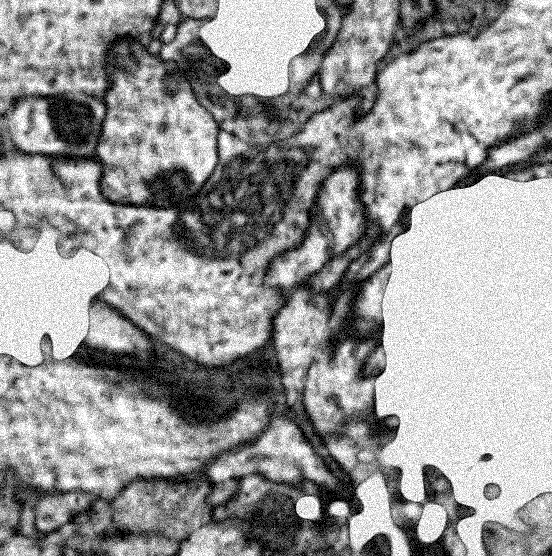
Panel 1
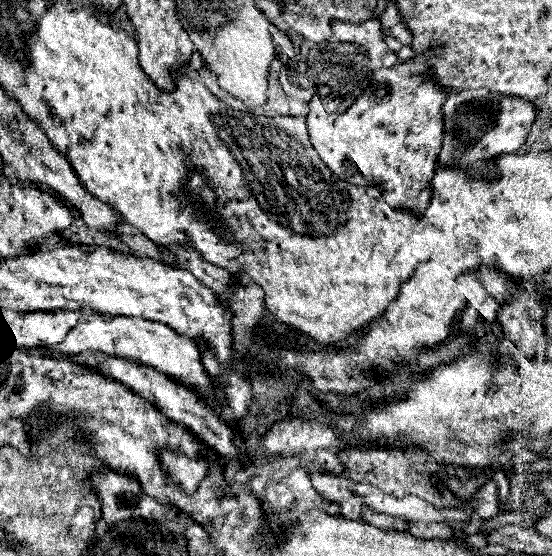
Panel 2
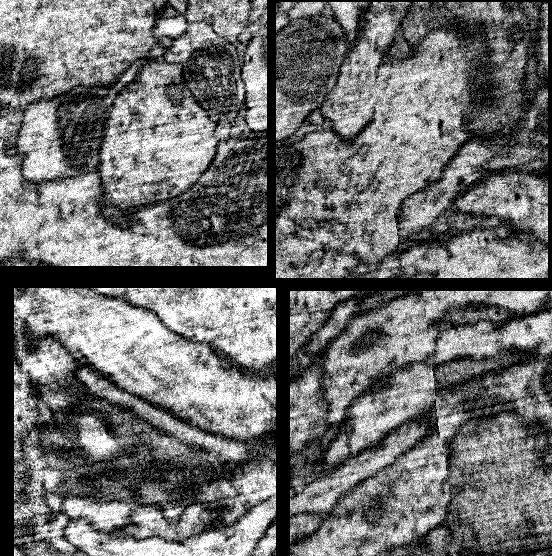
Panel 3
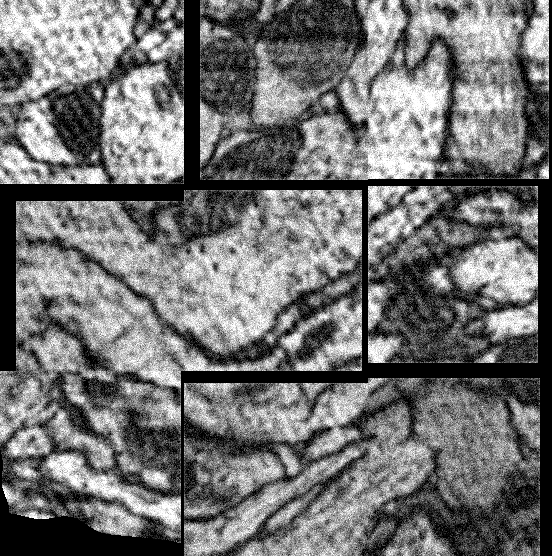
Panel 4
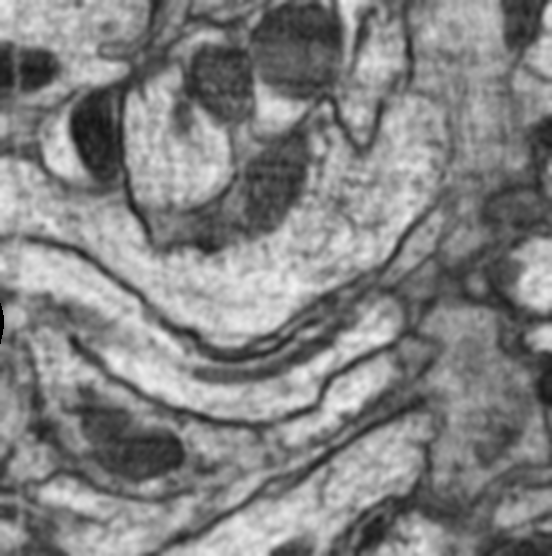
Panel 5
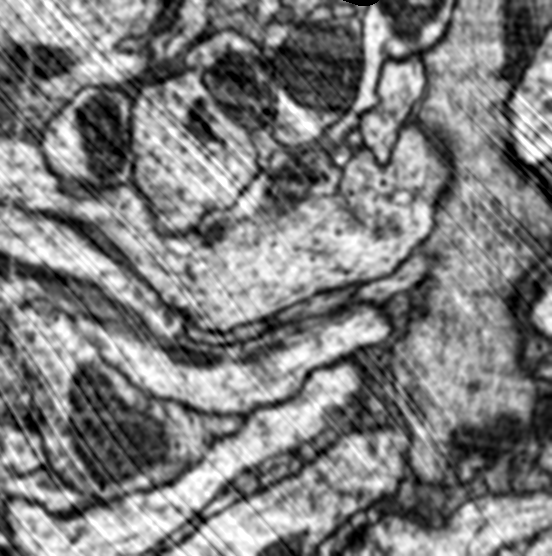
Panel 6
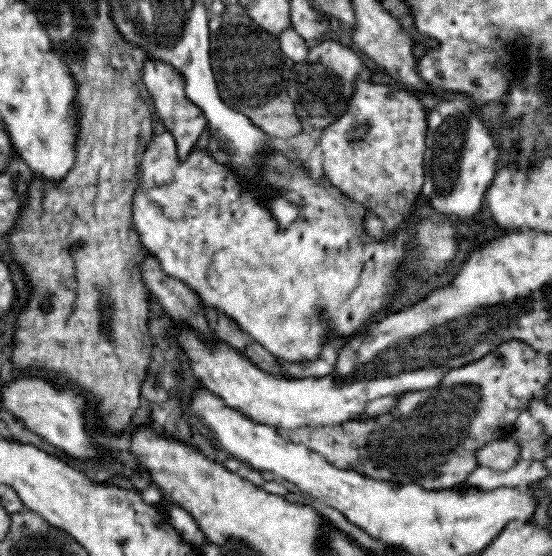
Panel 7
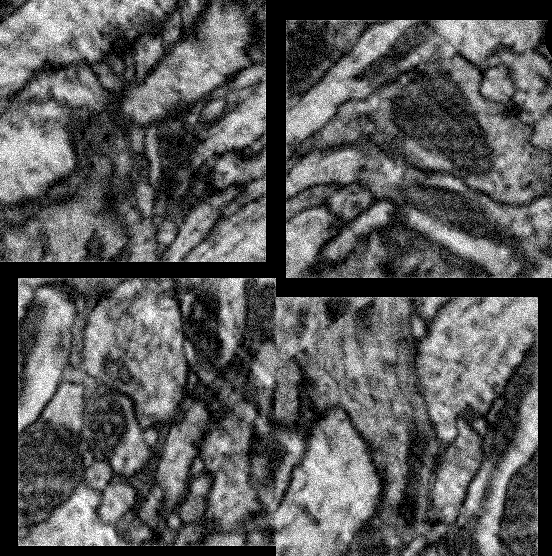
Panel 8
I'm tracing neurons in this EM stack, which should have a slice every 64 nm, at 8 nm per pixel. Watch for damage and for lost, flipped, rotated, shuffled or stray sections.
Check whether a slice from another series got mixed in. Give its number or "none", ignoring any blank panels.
none

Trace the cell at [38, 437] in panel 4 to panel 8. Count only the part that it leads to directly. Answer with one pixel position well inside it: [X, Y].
[495, 85]

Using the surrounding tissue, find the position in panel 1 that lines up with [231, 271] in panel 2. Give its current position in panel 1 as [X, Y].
[308, 301]

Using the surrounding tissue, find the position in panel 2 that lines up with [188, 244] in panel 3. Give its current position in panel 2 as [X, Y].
[338, 235]

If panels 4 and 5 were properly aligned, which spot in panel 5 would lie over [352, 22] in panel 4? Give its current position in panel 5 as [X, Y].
[339, 29]

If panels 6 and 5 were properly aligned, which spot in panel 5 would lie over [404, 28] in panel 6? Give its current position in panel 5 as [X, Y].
[383, 6]

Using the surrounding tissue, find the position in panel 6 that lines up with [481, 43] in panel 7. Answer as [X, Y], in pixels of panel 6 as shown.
[84, 41]

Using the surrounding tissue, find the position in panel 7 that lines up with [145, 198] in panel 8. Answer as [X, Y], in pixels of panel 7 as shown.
[166, 375]

